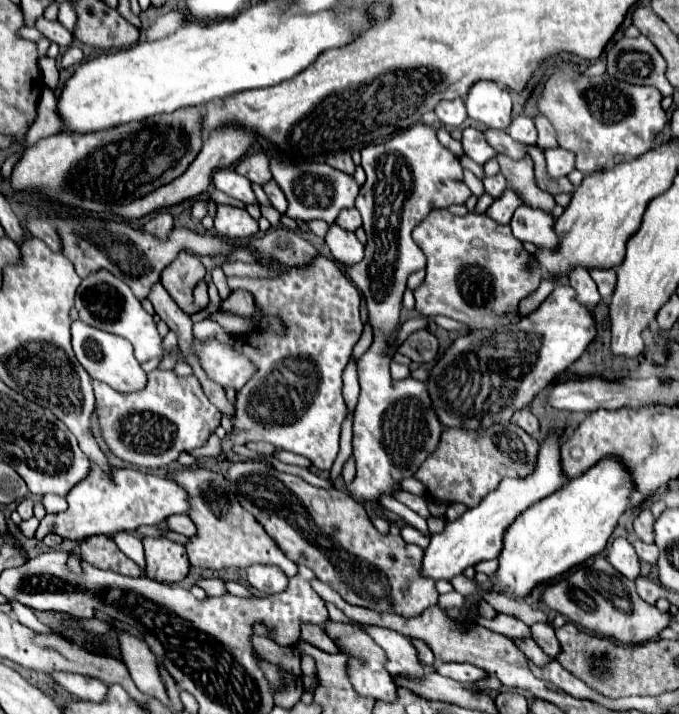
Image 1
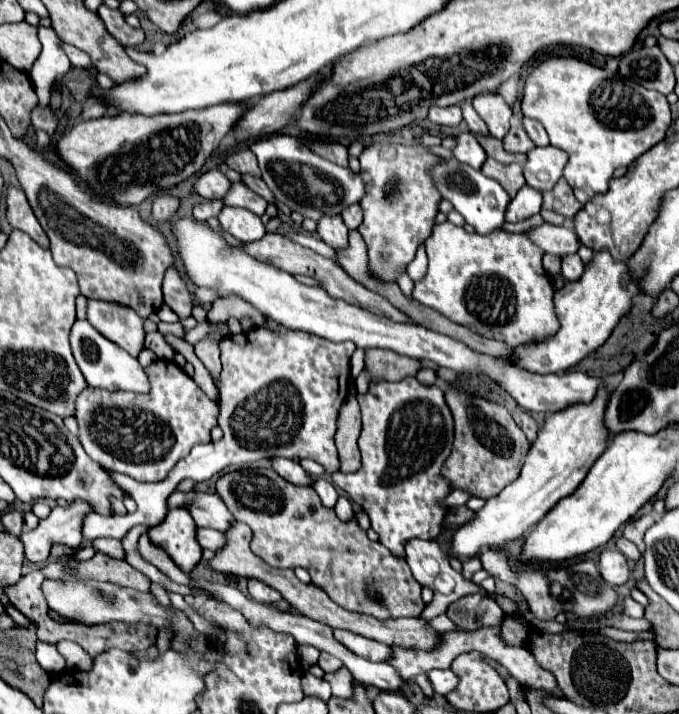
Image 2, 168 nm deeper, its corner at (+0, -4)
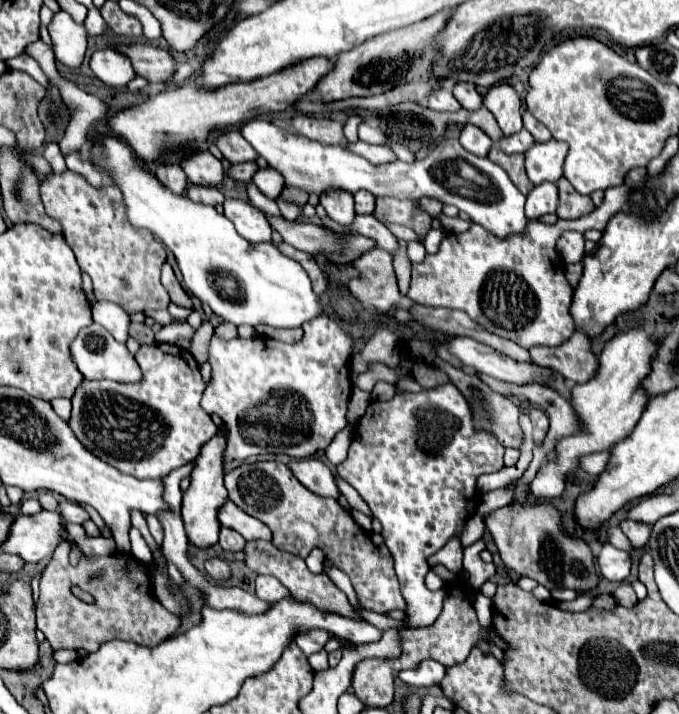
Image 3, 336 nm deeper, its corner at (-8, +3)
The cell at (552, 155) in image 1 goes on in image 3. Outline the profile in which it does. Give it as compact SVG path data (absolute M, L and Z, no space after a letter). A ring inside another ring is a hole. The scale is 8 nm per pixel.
M548 140L546 144L534 144L526 152L526 174L534 184L556 182L562 176L564 158L568 154L566 142Z

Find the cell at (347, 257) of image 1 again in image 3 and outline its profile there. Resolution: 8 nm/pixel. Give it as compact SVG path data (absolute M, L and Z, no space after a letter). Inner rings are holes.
M330 190L320 196L320 204L324 206L330 220L334 220L342 226L350 226L354 222L356 212L354 212L352 194L342 192L342 190Z

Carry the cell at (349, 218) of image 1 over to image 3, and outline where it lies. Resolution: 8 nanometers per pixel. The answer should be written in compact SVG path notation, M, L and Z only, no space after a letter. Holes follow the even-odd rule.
M360 190L354 194L354 202L356 202L356 214L372 214L374 210L374 196L366 190Z

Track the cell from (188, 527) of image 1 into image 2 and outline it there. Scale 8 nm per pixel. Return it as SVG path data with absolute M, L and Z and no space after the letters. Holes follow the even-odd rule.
M198 529L198 543L202 545L202 549L218 551L226 545L226 535L216 529Z

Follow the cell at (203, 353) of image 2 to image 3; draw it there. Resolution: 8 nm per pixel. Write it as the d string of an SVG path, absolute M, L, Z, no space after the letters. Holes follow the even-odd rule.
M222 320L222 322L214 328L214 336L222 338L222 340L232 340L232 338L238 336L238 330L236 330L236 326L230 326L226 320Z

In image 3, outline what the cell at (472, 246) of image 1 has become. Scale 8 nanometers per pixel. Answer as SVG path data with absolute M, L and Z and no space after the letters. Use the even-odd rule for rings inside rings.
M616 186L606 190L602 206L578 220L558 220L556 224L530 220L526 234L512 234L510 238L494 238L494 234L478 224L472 224L470 230L462 234L446 232L434 256L412 264L408 298L424 306L462 310L488 332L508 338L522 348L536 344L558 346L574 332L570 316L574 290L564 276L566 264L556 250L556 240L566 230L604 230L608 220L624 210L628 200L630 188Z

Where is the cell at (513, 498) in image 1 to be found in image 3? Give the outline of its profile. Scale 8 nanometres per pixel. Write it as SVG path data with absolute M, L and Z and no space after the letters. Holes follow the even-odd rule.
M644 328L620 332L606 344L604 352L600 354L600 364L594 378L590 378L586 384L574 384L570 390L570 406L578 420L578 432L556 440L556 458L544 460L540 466L534 482L528 486L530 498L538 502L560 498L566 490L568 478L578 474L582 456L606 452L610 446L630 434L648 402L648 396L640 390L640 382L650 372L650 360L656 346L658 344L644 332Z

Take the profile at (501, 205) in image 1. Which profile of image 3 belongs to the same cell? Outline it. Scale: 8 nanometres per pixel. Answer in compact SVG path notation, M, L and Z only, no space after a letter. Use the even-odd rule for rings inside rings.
M542 182L532 188L532 192L526 196L526 218L540 218L544 214L556 212L558 202L558 190L552 182Z

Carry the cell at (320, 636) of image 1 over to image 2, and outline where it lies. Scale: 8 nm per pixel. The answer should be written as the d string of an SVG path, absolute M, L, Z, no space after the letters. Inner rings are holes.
M322 653L320 655L320 661L318 665L324 669L324 673L330 673L330 671L338 671L342 667L342 663L336 659L336 657L330 657L328 653Z

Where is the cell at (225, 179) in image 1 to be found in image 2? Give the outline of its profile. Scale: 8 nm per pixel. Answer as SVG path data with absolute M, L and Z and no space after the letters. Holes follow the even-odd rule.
M218 169L206 171L194 183L194 191L204 199L222 199L228 187L230 187L230 181Z

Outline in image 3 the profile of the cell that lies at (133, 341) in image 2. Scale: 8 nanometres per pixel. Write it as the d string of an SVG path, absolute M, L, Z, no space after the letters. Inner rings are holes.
M96 302L92 306L94 322L102 324L118 342L126 342L130 330L130 314L122 310L122 306L114 306L114 302Z

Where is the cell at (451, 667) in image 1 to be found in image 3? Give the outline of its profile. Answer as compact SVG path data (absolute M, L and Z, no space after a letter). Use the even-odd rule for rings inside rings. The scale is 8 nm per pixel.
M424 660L416 670L402 670L398 678L412 686L434 686L446 676L446 666L434 660Z

